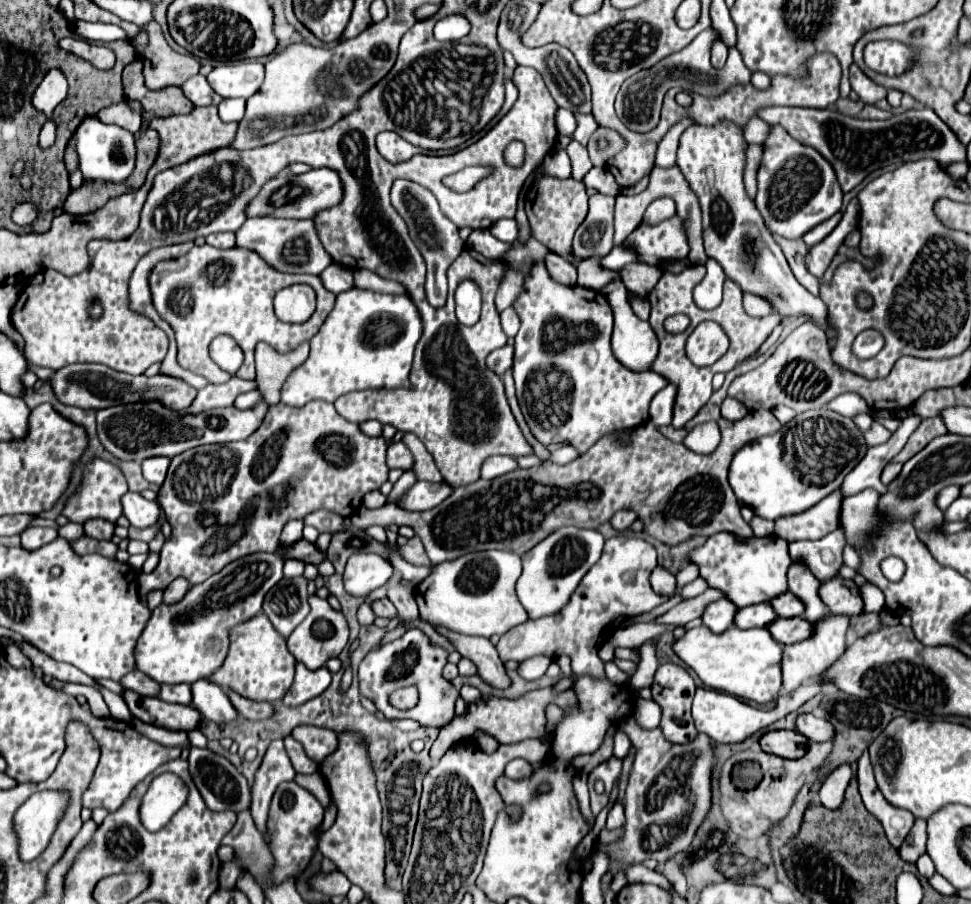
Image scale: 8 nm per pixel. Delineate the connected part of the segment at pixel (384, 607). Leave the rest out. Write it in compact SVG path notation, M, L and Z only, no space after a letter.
M387 598L375 600L375 602L371 604L371 608L373 608L373 612L375 612L377 616L389 616L389 618L395 618L395 606L393 606L391 600L387 600Z

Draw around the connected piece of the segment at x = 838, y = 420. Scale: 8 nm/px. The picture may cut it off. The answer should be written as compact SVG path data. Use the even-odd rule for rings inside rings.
M829 408L795 416L781 432L763 436L739 450L729 468L729 484L739 500L767 520L795 516L835 492L843 478L863 460L867 444L851 418Z

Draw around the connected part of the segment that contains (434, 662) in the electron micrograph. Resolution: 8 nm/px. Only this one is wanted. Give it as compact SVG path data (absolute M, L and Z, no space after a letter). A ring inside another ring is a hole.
M411 628L405 632L405 636L383 644L383 648L371 650L363 658L359 666L359 692L361 696L373 700L373 704L385 718L415 718L423 726L441 728L443 724L447 724L447 720L453 720L455 700L459 698L459 690L441 676L447 658L449 652L445 648L431 644L429 636L423 630ZM403 686L417 686L419 690L419 702L411 710L399 710L389 702L389 696Z

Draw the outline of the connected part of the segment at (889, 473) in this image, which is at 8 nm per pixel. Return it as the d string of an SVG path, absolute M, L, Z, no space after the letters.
M889 462L881 474L881 481L883 484L888 485L892 482L900 474L902 467L902 463Z

